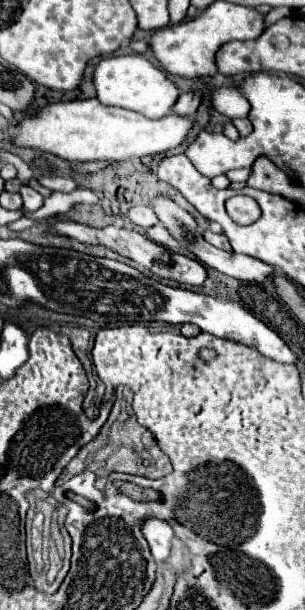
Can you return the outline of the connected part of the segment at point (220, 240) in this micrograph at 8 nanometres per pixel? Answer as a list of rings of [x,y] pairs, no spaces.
[[[203,231],[203,237],[205,237],[211,245],[215,245],[215,247],[219,247],[219,249],[225,249],[225,251],[231,249],[229,239],[227,239],[225,235],[217,235],[217,233],[211,233],[211,231]]]

